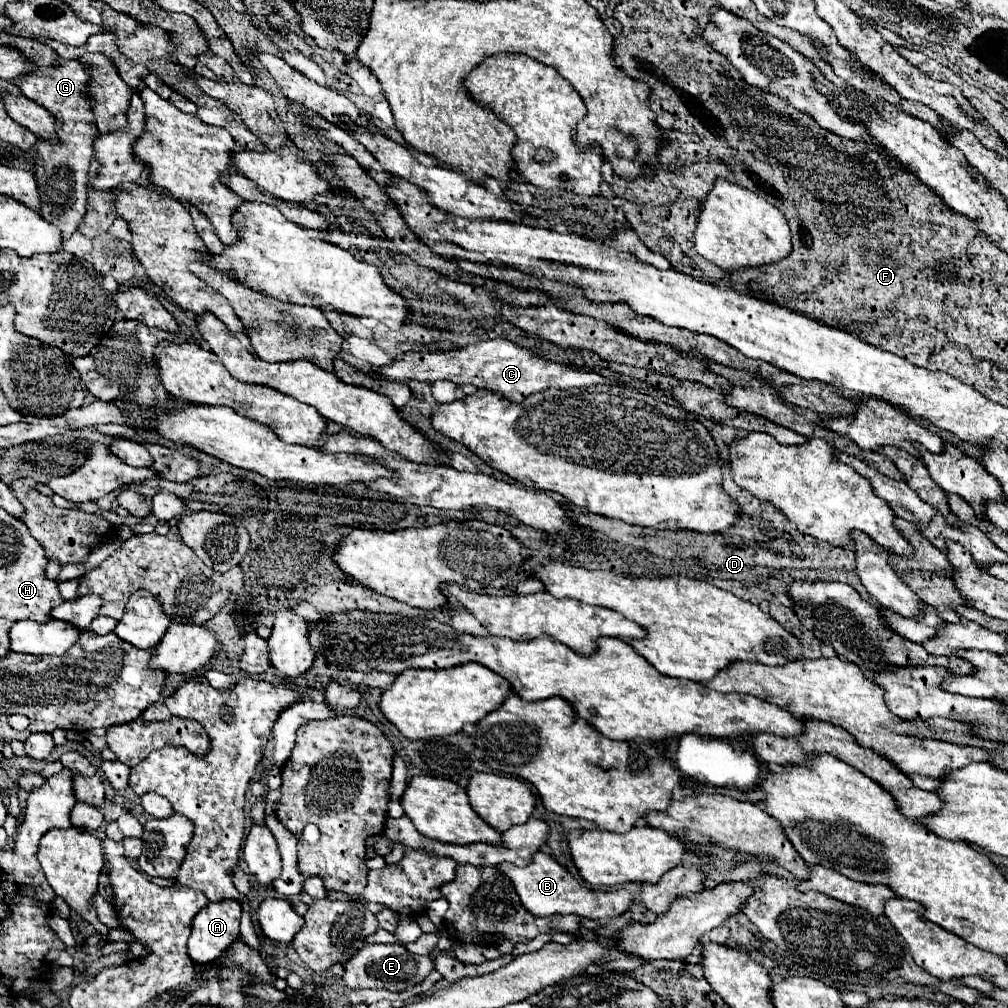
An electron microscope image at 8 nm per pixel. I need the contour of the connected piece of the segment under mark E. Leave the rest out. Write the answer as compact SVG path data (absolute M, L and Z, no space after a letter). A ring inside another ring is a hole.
M366 944L352 960L344 964L346 988L384 988L390 992L402 992L420 984L434 970L430 956L416 956L402 944Z

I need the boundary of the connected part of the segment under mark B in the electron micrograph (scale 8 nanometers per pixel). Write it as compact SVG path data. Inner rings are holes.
M536 852L532 856L532 862L528 866L524 866L524 868L518 868L514 864L508 864L508 862L500 864L496 868L506 878L510 878L510 882L514 884L516 894L520 896L522 906L534 916L576 914L576 916L590 918L590 920L602 920L602 918L616 918L620 914L624 914L628 910L628 906L632 904L632 898L630 898L630 894L626 890L602 892L602 890L592 890L592 888L580 884L550 854Z

